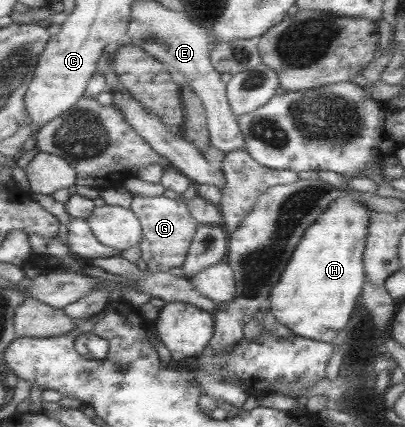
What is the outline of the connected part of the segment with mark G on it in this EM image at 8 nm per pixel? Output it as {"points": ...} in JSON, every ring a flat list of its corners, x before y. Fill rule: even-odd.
{"points":[[133,195,129,209,138,217,141,224,142,240,138,248,148,266,148,272,166,272,170,268,181,267,199,225,199,222,189,213,187,201,184,198,170,199,164,195,154,197]]}

